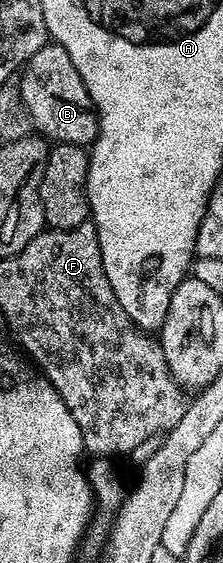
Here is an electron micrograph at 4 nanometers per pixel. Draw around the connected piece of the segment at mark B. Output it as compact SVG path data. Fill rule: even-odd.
M49 43L43 45L38 51L34 51L32 58L20 70L18 80L22 91L22 103L26 103L26 111L30 111L30 119L39 136L61 145L91 146L100 131L96 107L92 104L90 95L86 91L86 83L82 83L82 75L78 75L78 67L74 67L74 63L70 63L70 55L66 55L66 51L61 45Z

